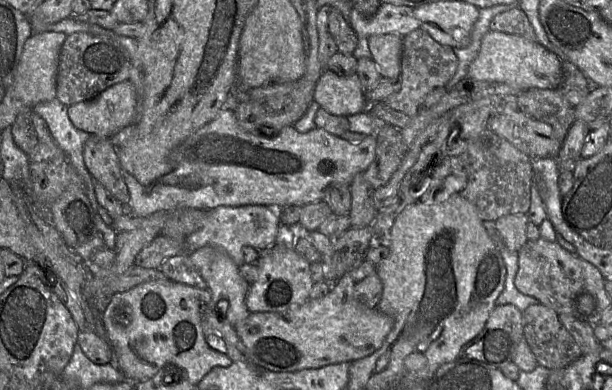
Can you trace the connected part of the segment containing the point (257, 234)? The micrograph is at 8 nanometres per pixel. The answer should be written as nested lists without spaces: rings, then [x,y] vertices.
[[[244,205],[238,207],[219,206],[208,210],[203,226],[185,240],[188,253],[204,246],[216,246],[223,249],[240,267],[243,265],[243,248],[250,246],[259,252],[270,249],[276,244],[279,225],[279,211],[264,205]]]

